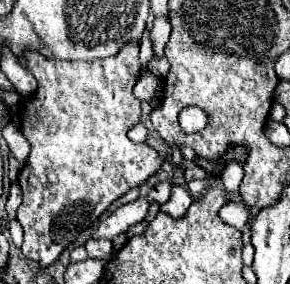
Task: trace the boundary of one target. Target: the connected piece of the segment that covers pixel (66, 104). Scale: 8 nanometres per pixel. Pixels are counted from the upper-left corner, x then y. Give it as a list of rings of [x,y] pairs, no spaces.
[[[139,42],[123,46],[115,58],[95,60],[95,62],[65,62],[43,58],[41,54],[27,54],[23,58],[27,70],[39,82],[35,98],[27,98],[19,110],[21,134],[31,144],[31,154],[23,170],[19,172],[19,186],[23,192],[23,202],[17,210],[17,220],[23,226],[25,242],[21,246],[29,260],[41,266],[53,264],[67,244],[83,230],[87,230],[111,202],[127,194],[133,186],[147,182],[153,174],[161,170],[163,156],[145,144],[135,144],[127,138],[127,132],[139,122],[141,106],[133,96],[133,86],[141,74],[139,68]]]

